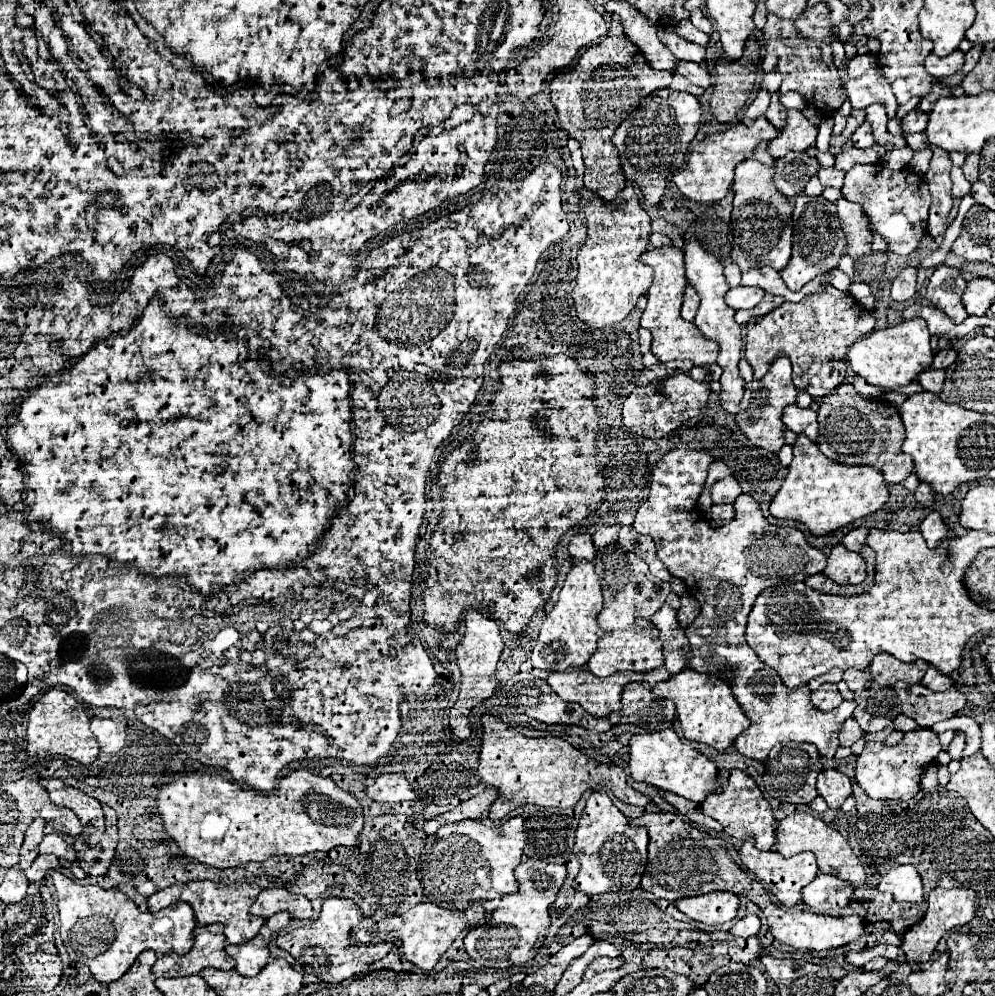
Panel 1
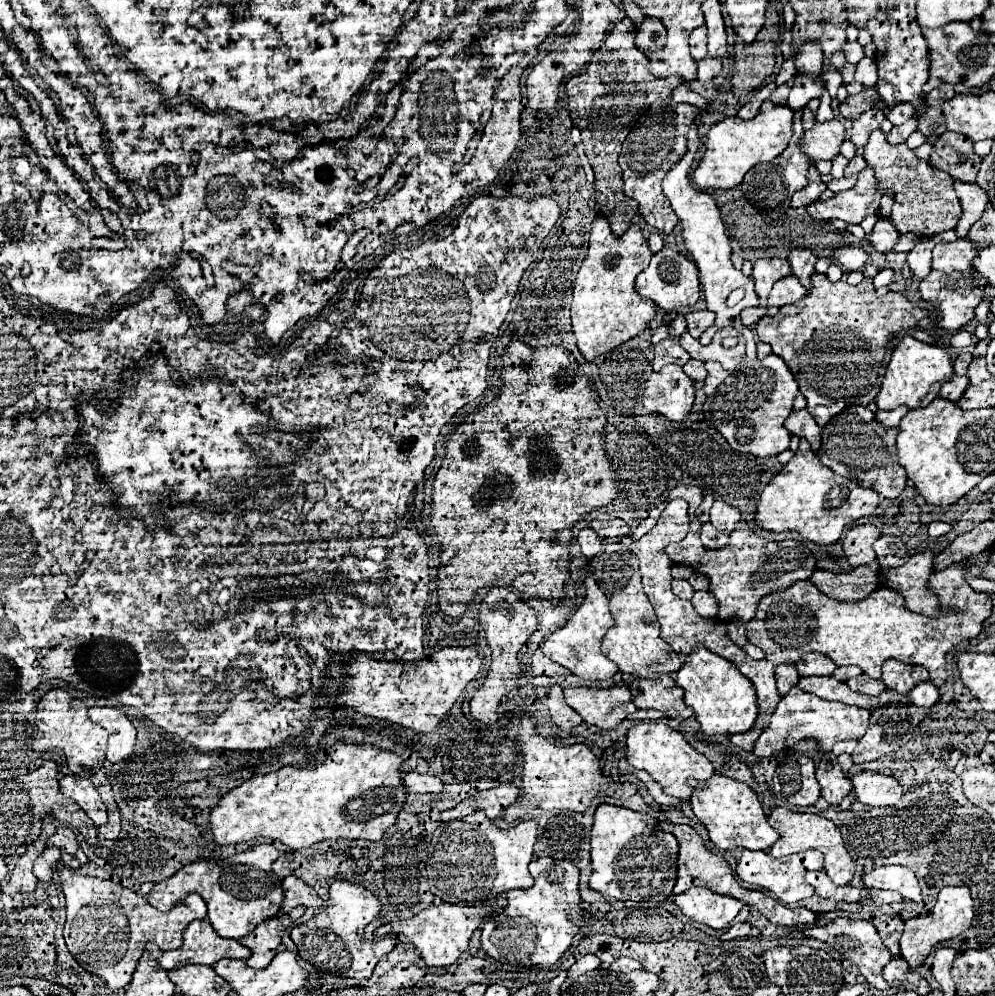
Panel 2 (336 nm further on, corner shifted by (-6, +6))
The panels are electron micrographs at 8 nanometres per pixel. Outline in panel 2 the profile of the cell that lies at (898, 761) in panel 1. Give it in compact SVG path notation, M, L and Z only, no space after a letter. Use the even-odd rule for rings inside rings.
M862 771L852 777L854 795L858 801L872 805L872 807L884 807L884 805L896 805L902 797L902 787L896 779L874 775L874 771Z

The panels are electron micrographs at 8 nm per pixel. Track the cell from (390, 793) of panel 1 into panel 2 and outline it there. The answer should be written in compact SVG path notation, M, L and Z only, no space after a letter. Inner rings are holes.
M410 771L410 773L402 775L402 781L404 781L406 791L412 791L412 793L438 793L438 791L442 791L442 781L432 775L422 775L422 773Z

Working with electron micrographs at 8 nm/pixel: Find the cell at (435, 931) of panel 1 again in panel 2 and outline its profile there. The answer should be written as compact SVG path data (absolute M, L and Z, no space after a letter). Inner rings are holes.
M442 903L442 905L430 905L428 909L420 911L412 919L394 921L392 931L406 937L410 943L414 943L428 967L446 967L458 961L460 953L466 951L472 933L480 927L480 923L488 915L490 915L490 909L474 909L474 907Z

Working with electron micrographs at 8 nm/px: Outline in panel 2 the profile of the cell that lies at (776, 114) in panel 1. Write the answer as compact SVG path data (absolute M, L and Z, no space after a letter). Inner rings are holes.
M810 99L806 107L802 109L802 125L804 129L812 129L816 123L816 109L818 109L818 99Z

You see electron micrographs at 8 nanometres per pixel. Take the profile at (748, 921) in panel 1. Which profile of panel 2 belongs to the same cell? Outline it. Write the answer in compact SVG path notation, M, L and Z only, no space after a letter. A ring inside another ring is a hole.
M743 922L733 925L721 935L720 939L725 941L743 937L758 937L759 935L759 929L750 925L749 923Z

